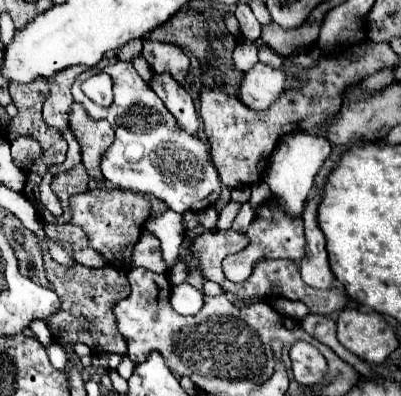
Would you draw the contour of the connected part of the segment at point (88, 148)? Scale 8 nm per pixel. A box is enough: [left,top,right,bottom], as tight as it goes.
[69,103,113,179]

